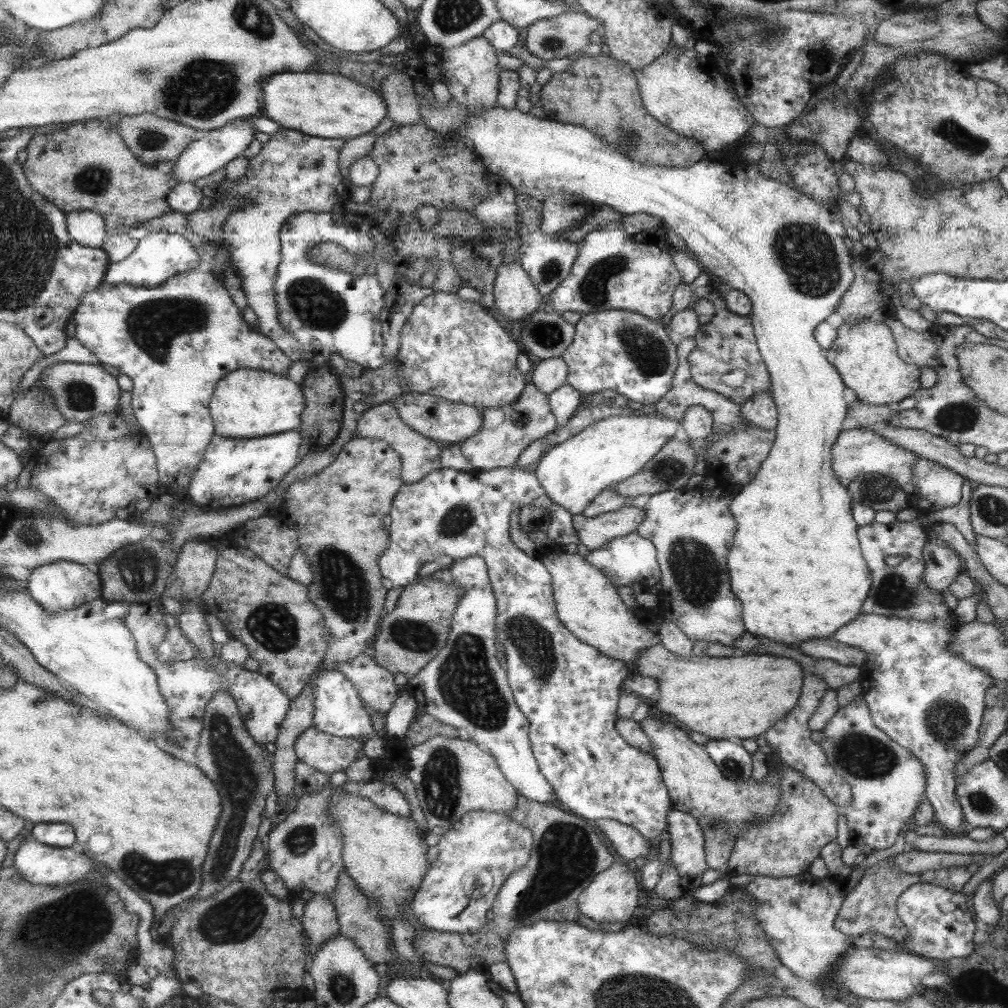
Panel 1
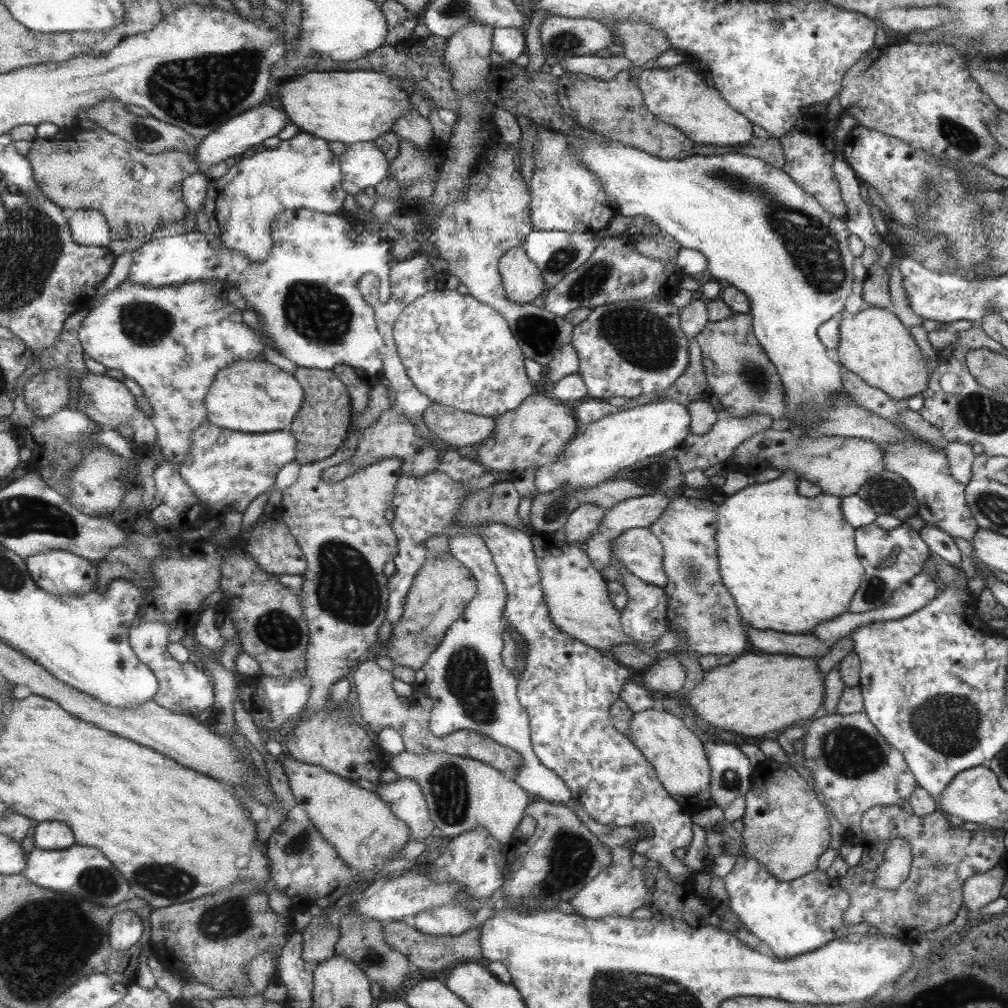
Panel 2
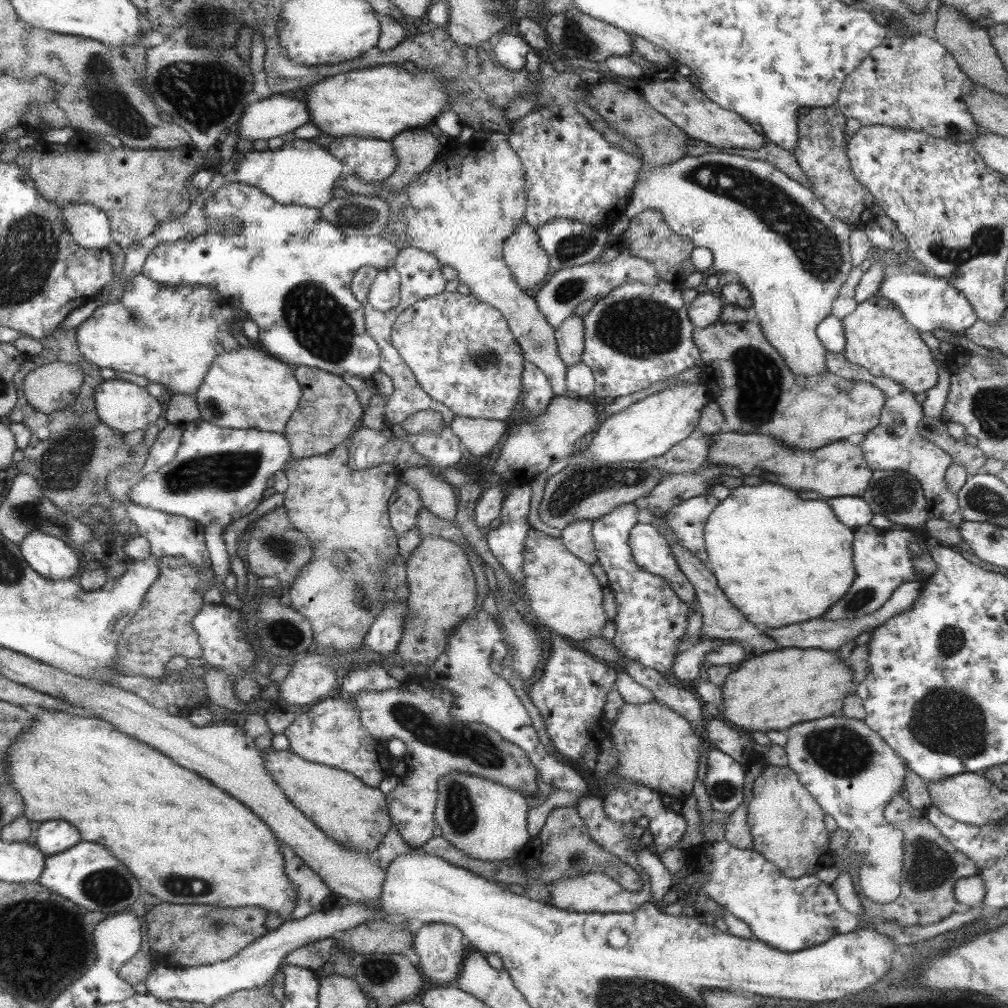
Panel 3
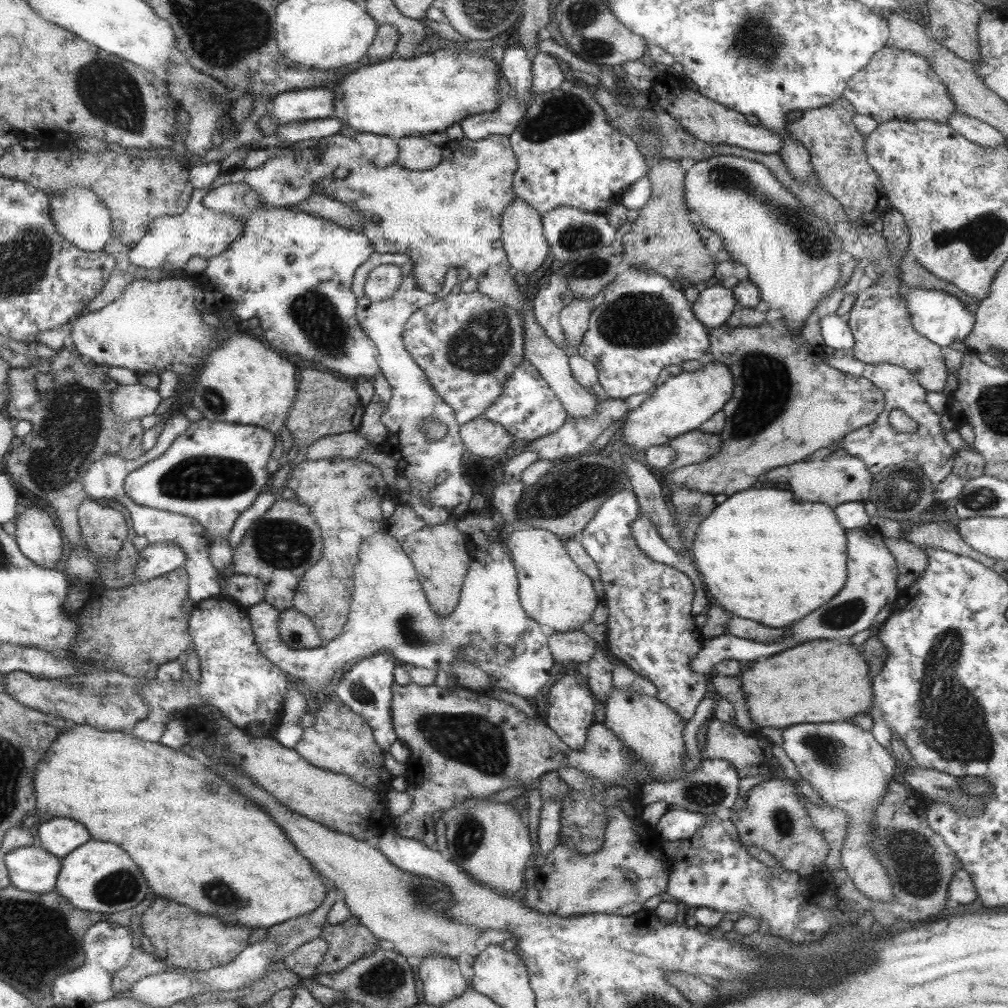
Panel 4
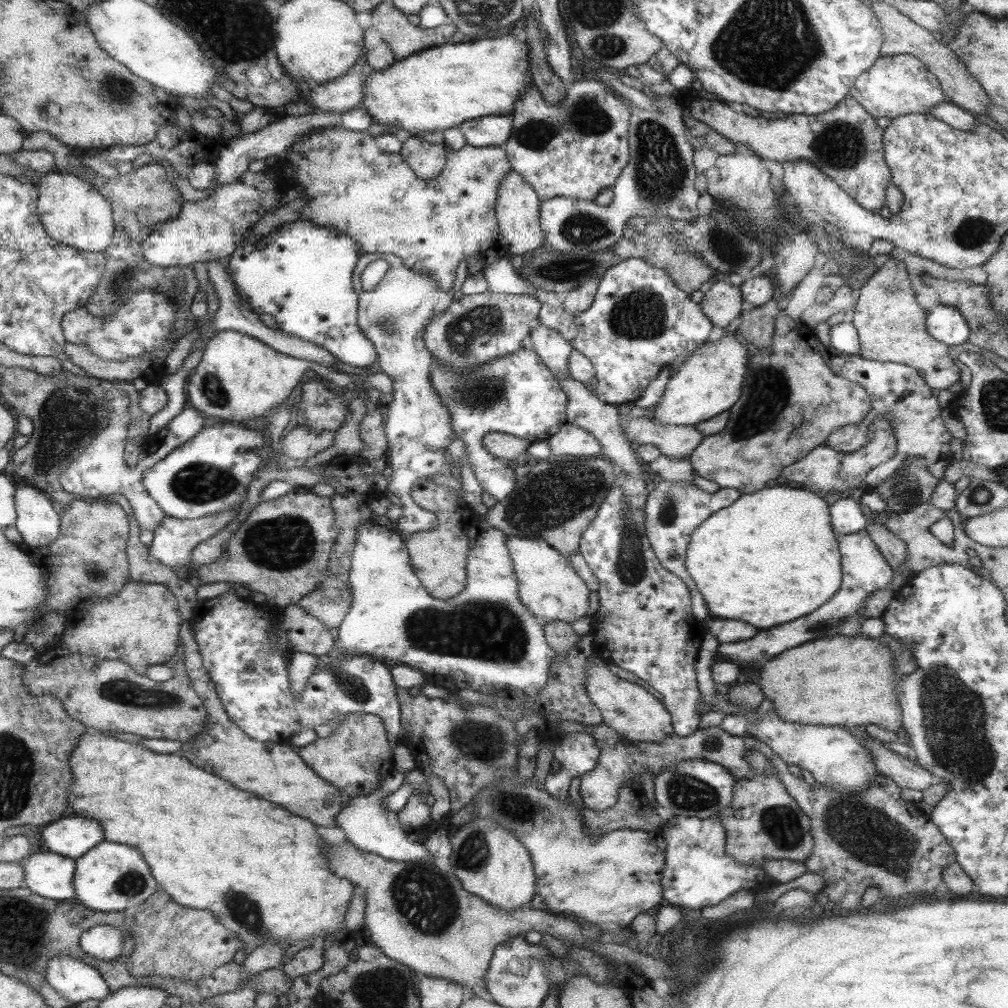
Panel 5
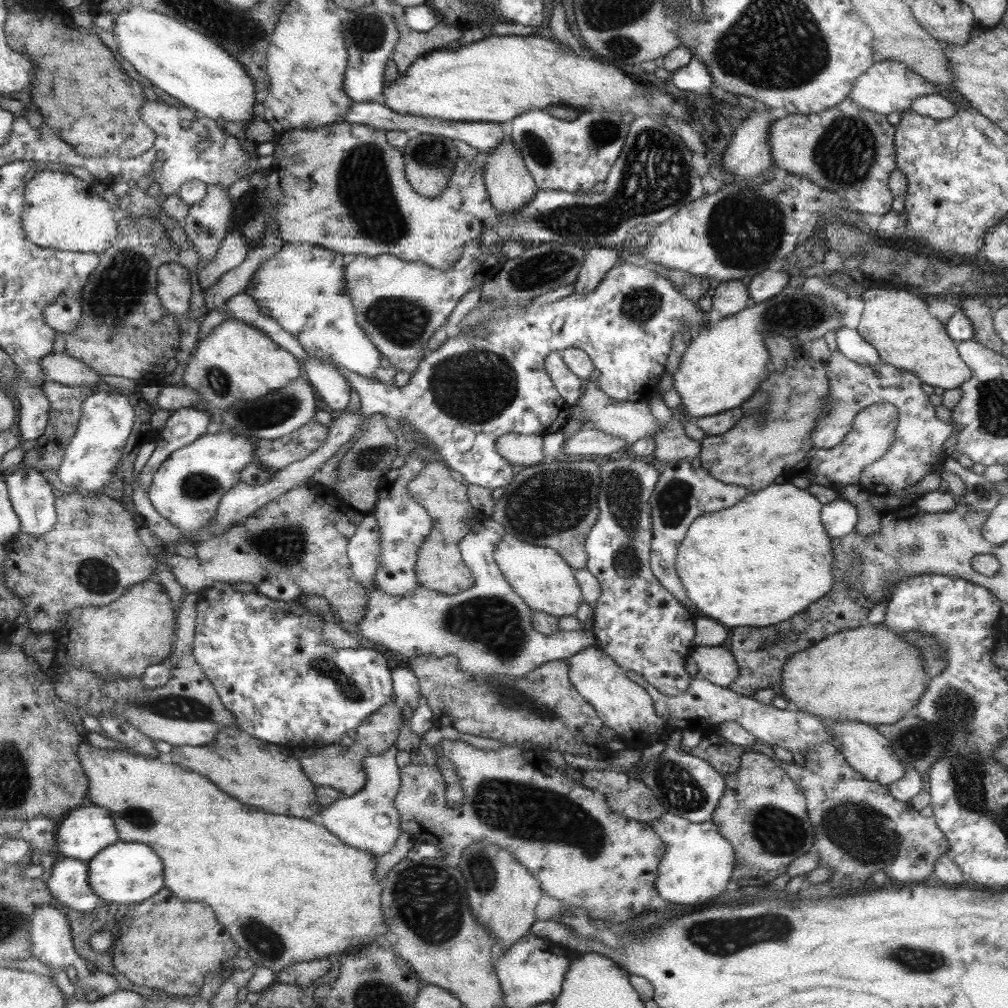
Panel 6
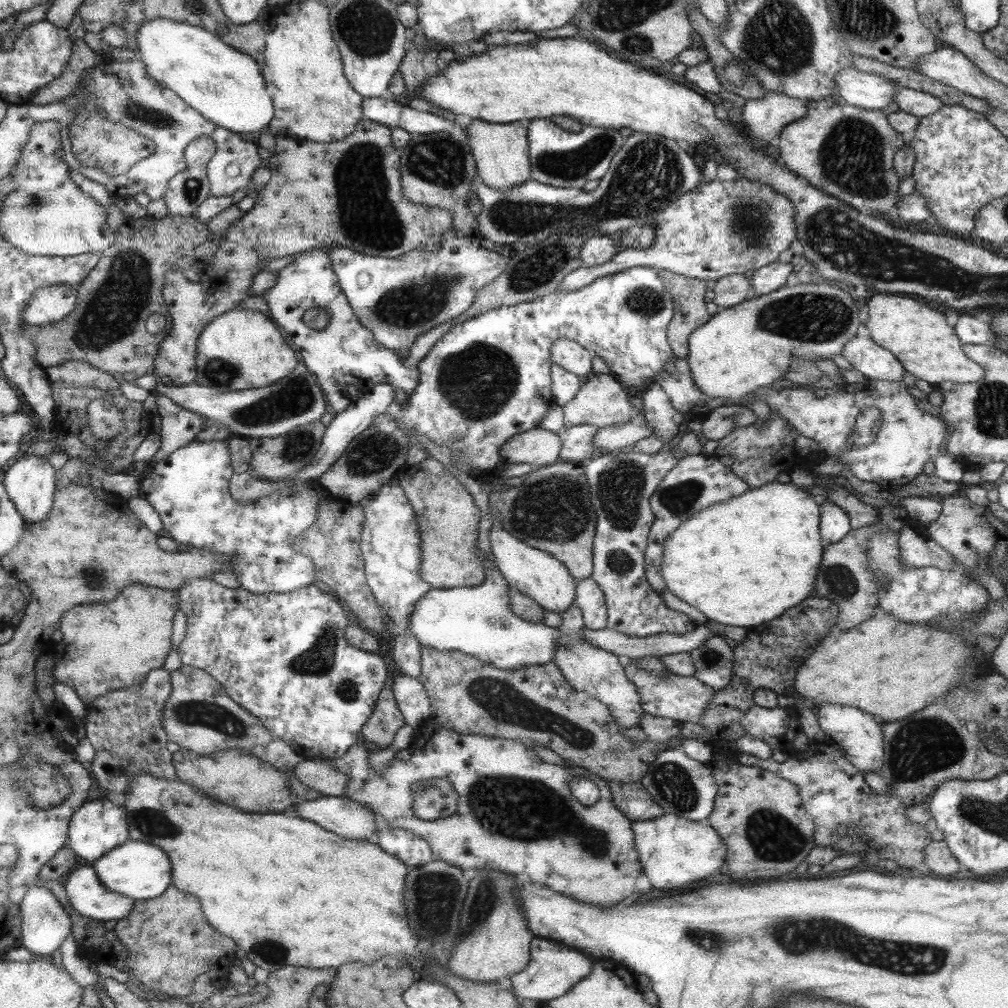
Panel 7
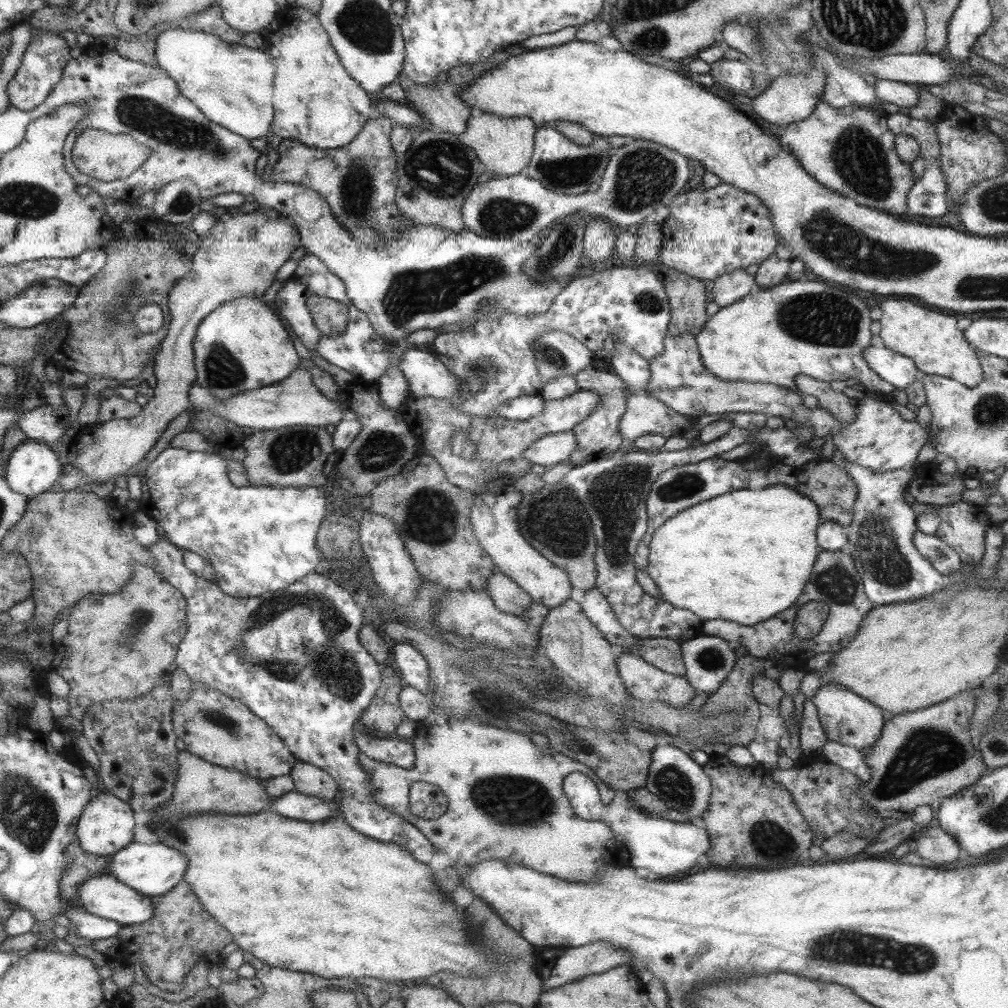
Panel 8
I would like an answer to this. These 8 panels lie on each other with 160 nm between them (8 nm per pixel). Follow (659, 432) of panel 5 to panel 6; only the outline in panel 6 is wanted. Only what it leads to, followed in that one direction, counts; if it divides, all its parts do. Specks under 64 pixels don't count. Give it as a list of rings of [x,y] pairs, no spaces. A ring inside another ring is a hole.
[[[586,380],[583,383],[582,395],[578,398],[577,404],[570,408],[571,417],[575,414],[575,408],[583,412],[585,423],[589,423],[587,427],[599,429],[605,434],[616,436],[616,438],[620,438],[627,444],[633,444],[641,438],[650,438],[662,428],[662,424],[653,418],[647,402],[615,403],[613,398],[609,398],[600,389],[600,386],[598,386],[595,380]]]

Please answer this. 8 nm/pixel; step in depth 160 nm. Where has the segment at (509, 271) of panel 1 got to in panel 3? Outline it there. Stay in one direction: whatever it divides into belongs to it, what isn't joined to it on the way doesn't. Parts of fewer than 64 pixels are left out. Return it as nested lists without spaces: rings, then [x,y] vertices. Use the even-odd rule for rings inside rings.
[[[524,220],[504,241],[503,259],[523,291],[541,284],[549,275],[548,255],[541,250],[535,227]]]

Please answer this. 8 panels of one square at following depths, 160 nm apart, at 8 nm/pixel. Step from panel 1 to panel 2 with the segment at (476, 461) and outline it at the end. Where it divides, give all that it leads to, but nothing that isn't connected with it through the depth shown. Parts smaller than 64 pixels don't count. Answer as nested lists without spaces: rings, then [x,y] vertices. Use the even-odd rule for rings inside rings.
[[[533,392],[515,410],[493,418],[495,428],[479,444],[475,459],[492,473],[511,478],[522,474],[527,466],[535,464],[539,468],[556,461],[565,444],[580,431],[575,424],[574,410],[557,402],[557,398],[549,398],[549,394]]]

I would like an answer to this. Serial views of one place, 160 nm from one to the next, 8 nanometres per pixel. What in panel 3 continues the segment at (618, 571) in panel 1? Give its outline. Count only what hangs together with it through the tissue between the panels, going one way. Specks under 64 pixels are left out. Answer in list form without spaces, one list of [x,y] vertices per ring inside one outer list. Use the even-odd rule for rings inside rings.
[[[641,519],[628,534],[632,557],[649,574],[668,579],[669,585],[685,602],[695,600],[695,588],[679,569],[676,558],[661,532]]]

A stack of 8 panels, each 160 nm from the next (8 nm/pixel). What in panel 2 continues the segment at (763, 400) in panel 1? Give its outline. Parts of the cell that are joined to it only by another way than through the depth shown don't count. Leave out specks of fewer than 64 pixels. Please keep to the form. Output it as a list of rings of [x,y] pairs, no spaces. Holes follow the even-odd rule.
[[[719,412],[717,416],[716,422],[711,425],[711,428],[705,434],[696,435],[689,432],[688,436],[679,445],[675,445],[668,450],[680,462],[683,473],[689,472],[694,468],[703,471],[715,463],[730,458],[732,452],[742,442],[767,430],[772,423],[771,416],[767,416],[767,414],[753,414],[753,416],[743,418],[731,418],[727,412]]]

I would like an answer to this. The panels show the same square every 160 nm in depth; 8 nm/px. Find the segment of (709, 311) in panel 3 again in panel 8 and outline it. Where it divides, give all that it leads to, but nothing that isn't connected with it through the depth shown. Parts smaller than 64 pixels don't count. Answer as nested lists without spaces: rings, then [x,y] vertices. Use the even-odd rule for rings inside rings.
[[[744,269],[721,275],[708,285],[713,301],[718,308],[729,306],[748,295],[755,287],[755,278],[745,273]]]

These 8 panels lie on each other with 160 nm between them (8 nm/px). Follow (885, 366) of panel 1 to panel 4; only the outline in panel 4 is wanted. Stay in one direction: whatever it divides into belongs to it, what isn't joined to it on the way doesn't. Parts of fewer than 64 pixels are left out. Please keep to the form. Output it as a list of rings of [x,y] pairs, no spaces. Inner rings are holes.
[[[887,208],[882,216],[882,235],[888,244],[888,258],[884,263],[885,267],[881,273],[880,279],[872,285],[859,291],[856,294],[854,303],[850,306],[848,327],[852,330],[853,339],[856,340],[852,347],[853,356],[859,359],[860,362],[868,363],[869,365],[879,365],[886,363],[889,365],[899,366],[905,368],[909,373],[919,380],[920,386],[929,392],[941,392],[943,384],[945,384],[945,366],[943,366],[943,358],[939,354],[939,348],[935,343],[929,342],[924,335],[917,334],[916,329],[912,326],[910,313],[907,309],[907,299],[904,298],[903,288],[900,286],[899,266],[898,262],[903,257],[905,246],[907,246],[907,226],[904,223],[904,217],[899,210]]]

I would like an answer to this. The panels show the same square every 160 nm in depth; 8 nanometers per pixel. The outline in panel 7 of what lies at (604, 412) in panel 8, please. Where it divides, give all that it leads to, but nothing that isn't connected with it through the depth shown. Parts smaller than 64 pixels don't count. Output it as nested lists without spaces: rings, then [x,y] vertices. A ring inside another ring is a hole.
[[[577,425],[561,427],[556,434],[563,441],[563,448],[559,452],[561,462],[584,463],[599,453],[592,445],[592,438],[597,434],[599,427]]]

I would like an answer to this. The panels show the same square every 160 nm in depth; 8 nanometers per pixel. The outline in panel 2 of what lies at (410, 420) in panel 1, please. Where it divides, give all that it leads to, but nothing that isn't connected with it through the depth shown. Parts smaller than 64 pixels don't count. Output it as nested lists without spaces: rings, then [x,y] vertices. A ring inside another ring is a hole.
[[[437,403],[425,409],[424,422],[438,442],[454,449],[481,442],[495,428],[491,417],[465,413]]]

